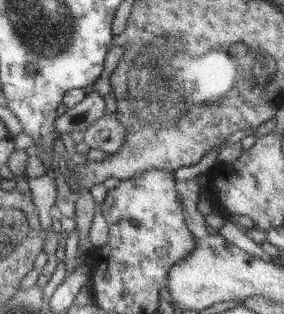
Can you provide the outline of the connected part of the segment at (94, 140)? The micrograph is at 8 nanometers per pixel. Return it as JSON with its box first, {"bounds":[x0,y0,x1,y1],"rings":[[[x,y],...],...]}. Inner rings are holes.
{"bounds":[82,113,126,154],"rings":[[[114,113],[105,114],[85,129],[82,141],[90,148],[112,154],[119,151],[125,134],[126,129],[119,123],[117,116]]]}

